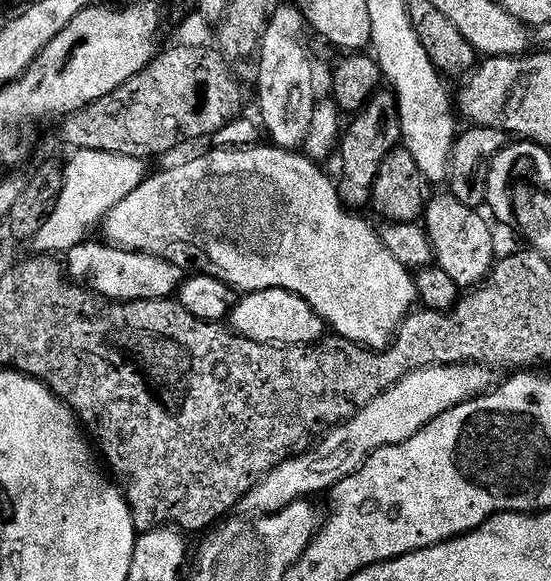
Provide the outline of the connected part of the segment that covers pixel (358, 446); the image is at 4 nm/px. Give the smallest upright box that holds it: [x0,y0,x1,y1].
[243,362,494,516]

